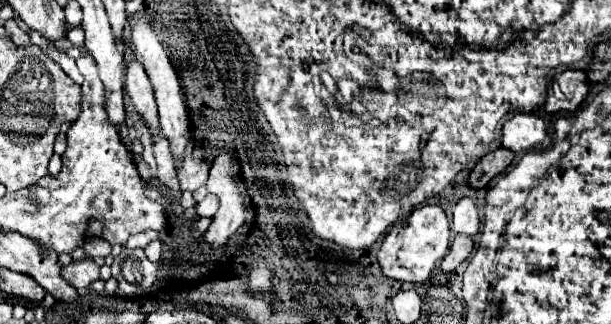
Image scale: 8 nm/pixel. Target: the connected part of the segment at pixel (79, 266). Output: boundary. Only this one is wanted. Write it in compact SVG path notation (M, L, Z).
M86 257L84 261L72 261L64 267L64 279L68 279L78 291L84 291L100 277L100 265L94 263L92 257Z

